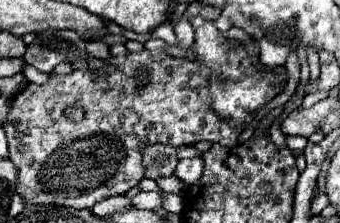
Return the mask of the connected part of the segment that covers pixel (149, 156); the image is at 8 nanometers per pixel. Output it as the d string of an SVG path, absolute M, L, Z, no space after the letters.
M149 144L143 148L143 168L145 178L159 180L165 176L171 176L177 166L177 150L173 146L165 144Z

